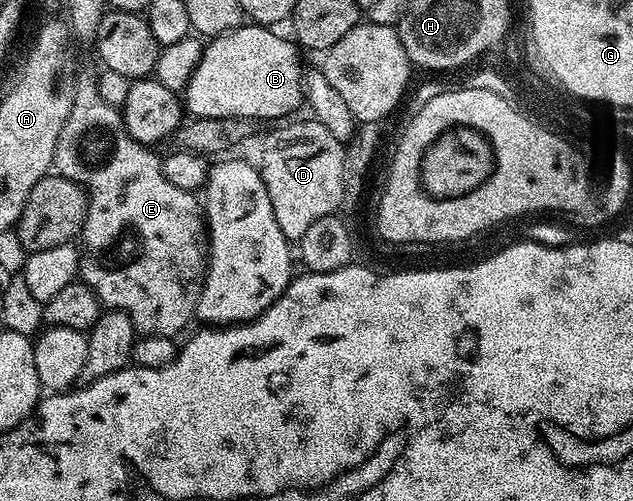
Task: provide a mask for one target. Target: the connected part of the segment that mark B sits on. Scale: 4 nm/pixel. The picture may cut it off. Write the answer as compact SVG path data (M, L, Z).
M255 22L245 23L243 26L236 28L233 32L228 32L224 36L217 36L209 39L204 46L204 53L202 58L198 62L198 66L194 70L194 74L190 78L188 87L184 89L182 93L183 103L186 105L187 111L191 113L193 117L201 116L202 118L226 118L227 116L241 116L247 120L253 122L261 122L260 120L276 120L272 122L280 122L288 116L296 107L305 103L304 98L304 74L306 71L305 65L300 65L300 55L302 55L301 49L297 47L295 43L287 35L279 36L279 31L273 30L268 26L261 26Z

